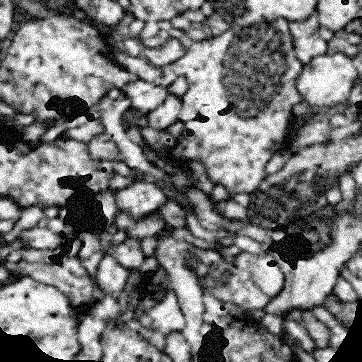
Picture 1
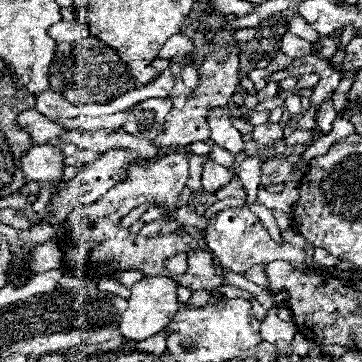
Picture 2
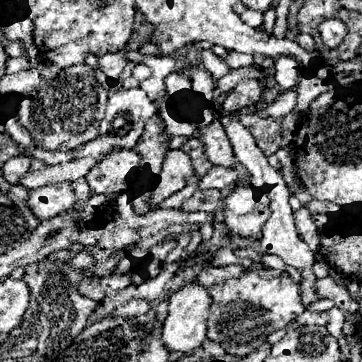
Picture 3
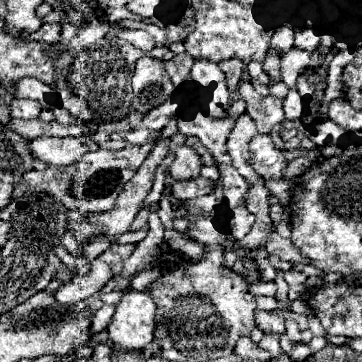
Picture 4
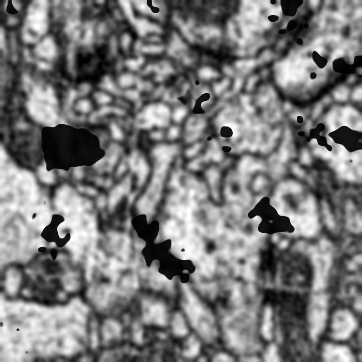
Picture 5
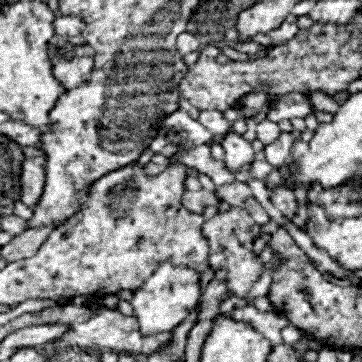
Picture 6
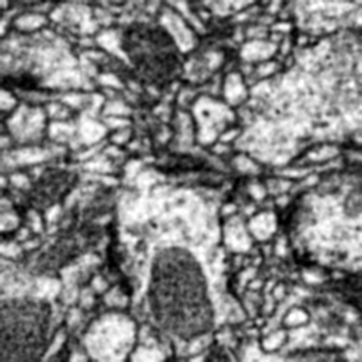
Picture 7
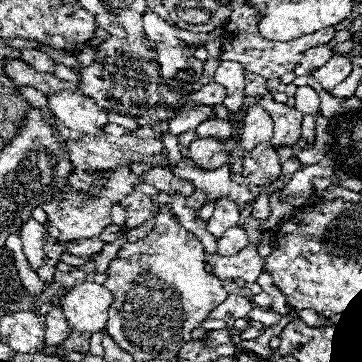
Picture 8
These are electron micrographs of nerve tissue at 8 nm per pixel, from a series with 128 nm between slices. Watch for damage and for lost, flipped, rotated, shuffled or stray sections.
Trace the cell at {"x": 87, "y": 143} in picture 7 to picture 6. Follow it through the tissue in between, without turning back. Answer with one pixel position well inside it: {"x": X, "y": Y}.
{"x": 34, "y": 175}

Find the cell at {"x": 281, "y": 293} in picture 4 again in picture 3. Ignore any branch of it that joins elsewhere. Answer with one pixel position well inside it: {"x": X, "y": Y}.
{"x": 304, "y": 223}

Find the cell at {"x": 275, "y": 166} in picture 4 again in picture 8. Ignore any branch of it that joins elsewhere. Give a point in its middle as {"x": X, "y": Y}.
{"x": 262, "y": 166}

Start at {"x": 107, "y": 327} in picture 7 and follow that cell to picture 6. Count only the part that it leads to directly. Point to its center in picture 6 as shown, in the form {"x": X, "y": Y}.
{"x": 167, "y": 299}

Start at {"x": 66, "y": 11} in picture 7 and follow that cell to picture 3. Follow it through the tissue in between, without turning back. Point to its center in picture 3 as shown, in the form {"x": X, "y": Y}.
{"x": 112, "y": 64}

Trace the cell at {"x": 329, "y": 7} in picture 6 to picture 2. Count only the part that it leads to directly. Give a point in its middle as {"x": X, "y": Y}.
{"x": 322, "y": 13}

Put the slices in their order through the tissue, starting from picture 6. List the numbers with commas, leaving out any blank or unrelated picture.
6, 5, 2, 3, 4, 8, 1, 7

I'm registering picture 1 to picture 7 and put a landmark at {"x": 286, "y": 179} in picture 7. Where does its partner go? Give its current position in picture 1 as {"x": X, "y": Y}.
{"x": 102, "y": 119}

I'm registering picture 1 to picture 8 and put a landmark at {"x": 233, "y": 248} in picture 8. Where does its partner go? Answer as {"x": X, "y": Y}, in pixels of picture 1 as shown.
{"x": 157, "y": 96}

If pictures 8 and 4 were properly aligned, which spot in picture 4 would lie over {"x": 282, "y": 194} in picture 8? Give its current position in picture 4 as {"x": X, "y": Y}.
{"x": 281, "y": 168}

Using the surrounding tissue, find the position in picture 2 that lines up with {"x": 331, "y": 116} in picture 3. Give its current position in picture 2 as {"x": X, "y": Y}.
{"x": 344, "y": 169}

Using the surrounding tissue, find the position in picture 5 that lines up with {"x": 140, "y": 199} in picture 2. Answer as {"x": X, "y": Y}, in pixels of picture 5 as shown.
{"x": 192, "y": 213}

